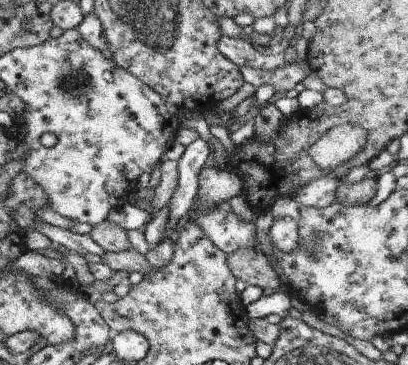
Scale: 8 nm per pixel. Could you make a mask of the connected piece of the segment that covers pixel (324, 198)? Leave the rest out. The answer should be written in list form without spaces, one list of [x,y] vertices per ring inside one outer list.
[[[322,173],[317,179],[299,187],[295,199],[303,207],[324,208],[336,201],[337,187],[342,181]]]

